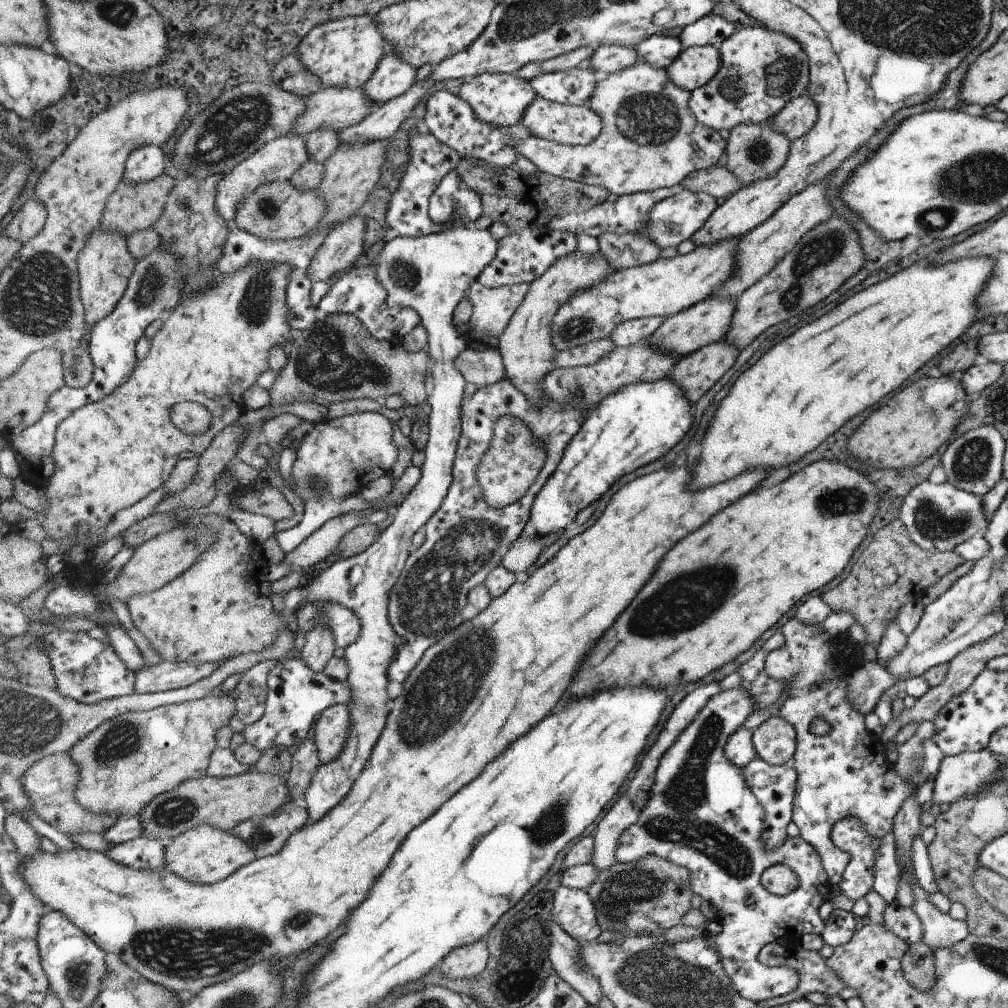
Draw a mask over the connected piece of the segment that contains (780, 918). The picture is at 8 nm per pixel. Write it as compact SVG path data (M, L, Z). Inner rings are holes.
M738 687L737 689L728 689L726 691L720 691L716 696L713 696L701 710L700 713L694 717L694 720L685 728L684 732L681 733L681 736L677 738L677 741L665 752L664 756L660 759L659 765L657 766L653 785L650 787L648 800L642 808L641 813L639 814L638 820L635 823L632 823L632 826L626 827L626 830L622 832L619 836L619 843L615 852L615 857L617 862L636 862L640 858L644 858L649 855L658 855L660 858L668 859L670 862L676 863L678 866L686 867L691 872L691 886L694 890L702 896L704 901L708 901L710 904L713 904L716 909L716 914L714 920L719 922L722 925L722 932L719 934L706 934L706 938L709 940L709 944L717 950L717 953L721 957L721 962L724 964L724 969L726 974L729 975L733 985L736 989L747 999L753 1001L763 1001L766 1002L768 999L778 998L782 995L787 995L789 992L792 992L799 981L801 980L800 975L797 973L797 970L791 969L790 967L767 967L764 966L760 961L760 952L765 948L766 945L773 943L775 940L778 941L784 936L790 936L790 931L792 931L792 936L802 936L805 934L809 935L818 935L821 936L822 930L824 930L824 922L818 914L818 908L824 900L832 898L830 894L830 878L827 877L825 867L823 866L822 858L809 842L806 842L800 835L797 837L787 837L784 839L784 842L781 845L778 845L777 848L767 849L765 847L765 842L761 839L761 834L763 832L763 827L765 826L765 817L767 812L765 808L758 802L753 791L750 790L750 787L745 781L744 770L739 766L736 766L733 762L730 762L729 759L725 757L725 744L729 740L732 734L737 732L737 729L740 729L742 725L745 724L745 721L748 720L749 715L753 712L753 703L752 698L749 694ZM774 864L785 864L796 873L798 876L797 887L786 893L785 895L775 895L770 894L764 885L760 882L760 875L766 868L774 866Z

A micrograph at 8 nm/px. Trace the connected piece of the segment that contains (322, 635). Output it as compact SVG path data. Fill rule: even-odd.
M319 621L305 637L303 648L296 654L315 673L322 673L328 661L334 657L334 650L336 650L332 633L323 621Z

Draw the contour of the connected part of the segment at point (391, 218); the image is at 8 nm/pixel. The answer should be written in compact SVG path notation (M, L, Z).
M413 129L408 138L408 165L400 177L399 186L392 193L387 205L385 221L394 235L403 237L418 237L429 235L444 229L454 228L458 221L461 221L461 211L456 210L455 216L444 225L438 225L430 218L430 198L438 189L441 182L455 170L462 157L449 146L440 142L432 133L421 134L417 129Z

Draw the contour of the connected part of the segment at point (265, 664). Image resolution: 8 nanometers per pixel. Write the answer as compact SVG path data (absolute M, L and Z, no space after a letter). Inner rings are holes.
M279 660L260 661L240 675L231 696L235 701L235 717L246 725L251 725L265 713L267 699L267 678Z

